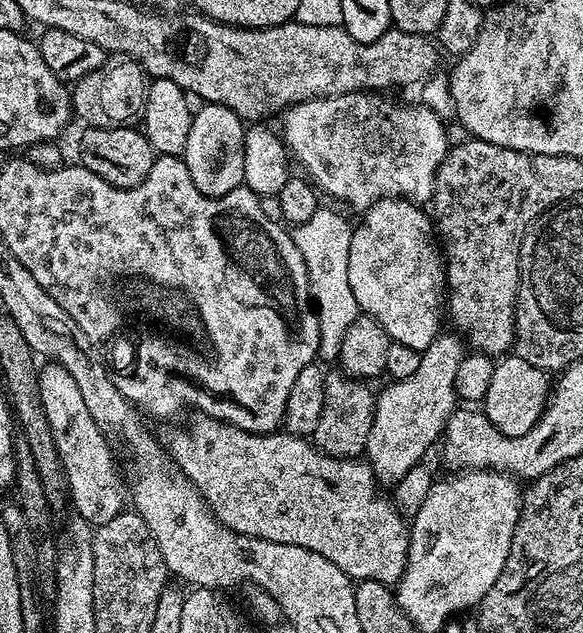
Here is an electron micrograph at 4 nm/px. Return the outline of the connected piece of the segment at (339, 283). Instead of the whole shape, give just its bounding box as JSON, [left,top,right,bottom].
[290,205,361,360]

